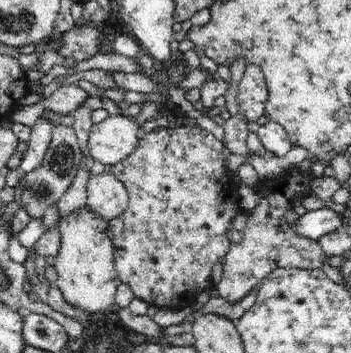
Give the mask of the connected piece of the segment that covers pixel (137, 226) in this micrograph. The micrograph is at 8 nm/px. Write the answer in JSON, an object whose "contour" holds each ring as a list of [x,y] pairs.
{"contour":[[[181,125],[177,128],[159,127],[149,134],[145,134],[138,140],[133,152],[121,162],[112,166],[112,174],[128,190],[128,207],[117,218],[108,222],[108,232],[110,232],[111,242],[114,246],[114,265],[116,273],[121,283],[127,283],[134,292],[134,295],[141,300],[145,300],[149,305],[155,306],[189,306],[197,300],[201,292],[215,287],[211,280],[211,272],[215,264],[223,260],[229,252],[229,241],[227,234],[232,228],[232,220],[240,212],[237,205],[238,188],[240,186],[237,179],[234,178],[229,167],[225,165],[225,159],[228,152],[224,143],[220,141],[213,133],[201,128],[199,125]]]}

